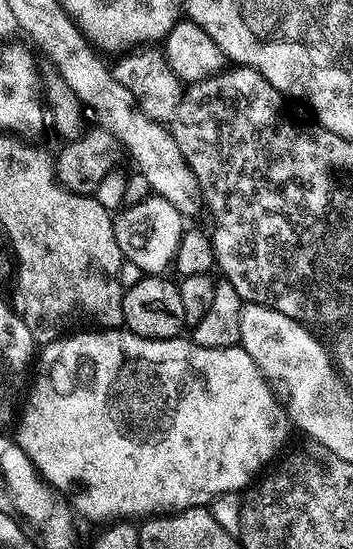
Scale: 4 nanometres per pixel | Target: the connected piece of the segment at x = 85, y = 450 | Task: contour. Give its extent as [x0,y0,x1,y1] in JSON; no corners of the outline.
[16,328,292,520]

